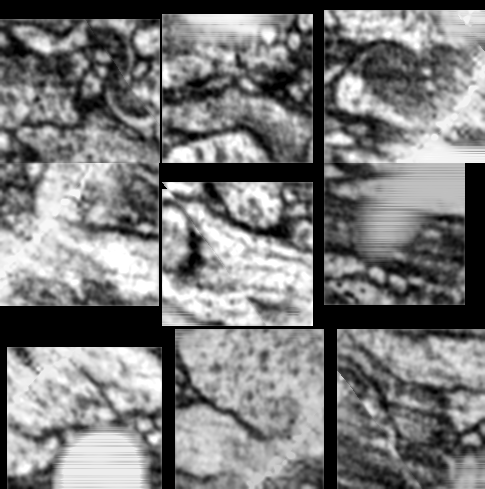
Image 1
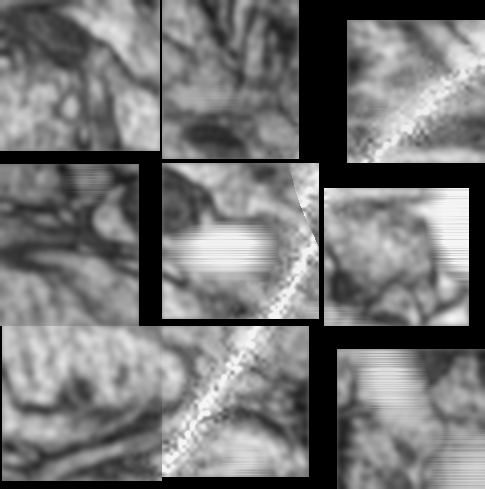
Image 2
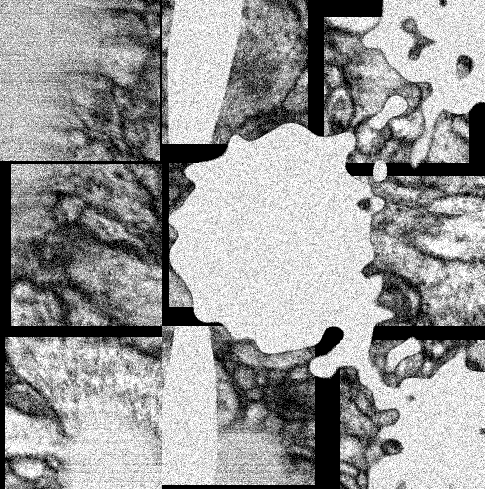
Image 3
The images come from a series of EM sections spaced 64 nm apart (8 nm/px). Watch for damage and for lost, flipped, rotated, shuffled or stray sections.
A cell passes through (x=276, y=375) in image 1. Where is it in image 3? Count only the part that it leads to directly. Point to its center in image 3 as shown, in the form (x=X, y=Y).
(x=88, y=383)

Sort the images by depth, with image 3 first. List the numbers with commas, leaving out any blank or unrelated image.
3, 2, 1

